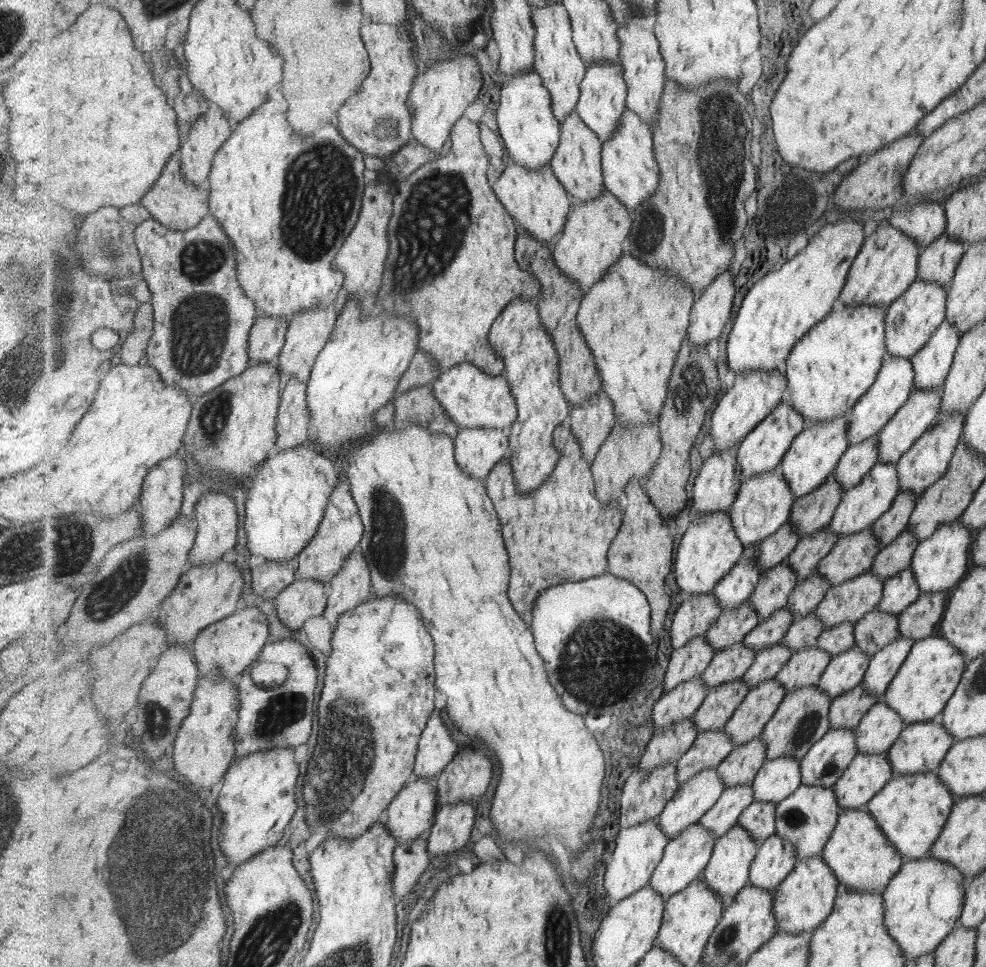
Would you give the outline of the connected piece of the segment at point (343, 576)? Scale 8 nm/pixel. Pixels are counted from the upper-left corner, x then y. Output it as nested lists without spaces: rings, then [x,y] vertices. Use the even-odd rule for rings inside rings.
[[[353,551],[341,570],[330,582],[330,595],[324,615],[331,621],[335,632],[339,617],[353,610],[373,596],[372,572],[363,551]]]

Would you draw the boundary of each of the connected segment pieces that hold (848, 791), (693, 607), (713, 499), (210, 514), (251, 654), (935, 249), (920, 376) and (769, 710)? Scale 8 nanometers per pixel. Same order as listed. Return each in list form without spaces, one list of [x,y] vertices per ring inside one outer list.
[[[859,753],[843,776],[837,781],[833,789],[838,795],[838,803],[843,808],[866,809],[868,802],[887,786],[887,781],[893,776],[892,766],[887,758],[887,753],[883,754],[861,754]]]
[[[714,592],[689,596],[674,616],[670,630],[673,647],[687,647],[696,636],[706,634],[722,613]]]
[[[728,448],[713,453],[705,460],[701,471],[695,478],[692,509],[696,512],[696,515],[717,512],[729,513],[735,501],[737,501],[742,483],[742,466],[739,464],[736,451]]]
[[[221,492],[205,493],[195,505],[196,520],[198,523],[198,537],[194,549],[190,552],[192,566],[199,566],[220,561],[229,550],[237,544],[237,532],[239,532],[239,513],[235,500]]]
[[[241,605],[230,617],[215,622],[199,633],[197,640],[194,641],[193,655],[201,674],[237,682],[247,668],[257,663],[268,642],[269,620],[265,612],[261,612],[255,606]]]
[[[940,234],[918,256],[917,278],[925,282],[937,282],[939,286],[948,288],[955,267],[966,249],[965,243],[960,240]]]
[[[944,318],[930,340],[910,359],[915,374],[913,389],[917,387],[919,391],[931,391],[942,387],[946,375],[950,373],[959,337],[954,323]]]
[[[776,678],[760,682],[750,689],[725,728],[736,747],[762,736],[767,723],[779,710],[787,694],[782,682],[778,682]]]

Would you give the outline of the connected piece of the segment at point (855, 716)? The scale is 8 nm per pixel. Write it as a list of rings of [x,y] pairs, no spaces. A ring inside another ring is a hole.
[[[857,685],[853,690],[833,700],[830,708],[832,728],[856,729],[871,707],[878,703],[879,696],[870,694],[866,686]]]

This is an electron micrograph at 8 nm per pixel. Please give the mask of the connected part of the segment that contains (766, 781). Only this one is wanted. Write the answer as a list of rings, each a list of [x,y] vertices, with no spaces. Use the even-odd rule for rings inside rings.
[[[792,756],[767,760],[752,784],[754,800],[776,802],[778,805],[789,798],[801,785],[801,760]]]

